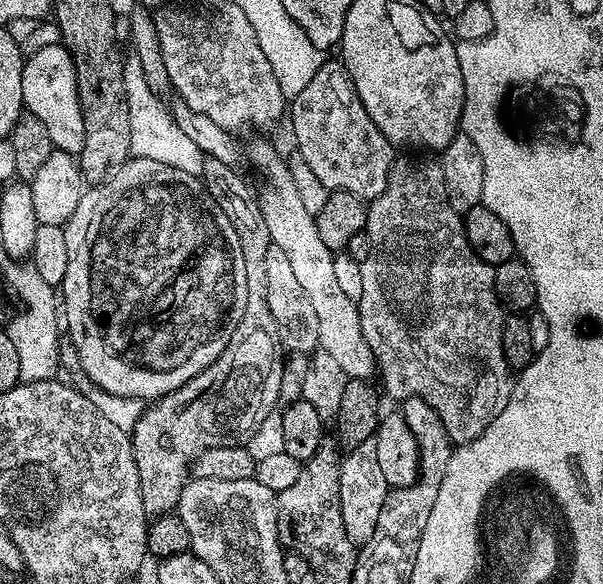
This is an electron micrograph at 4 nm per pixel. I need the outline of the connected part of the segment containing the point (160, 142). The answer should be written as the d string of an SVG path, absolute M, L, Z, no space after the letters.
M129 49L123 55L123 83L129 109L130 154L134 157L154 159L157 163L174 167L186 174L202 176L205 155L174 121L170 108L158 94L149 87L141 58L135 50Z

